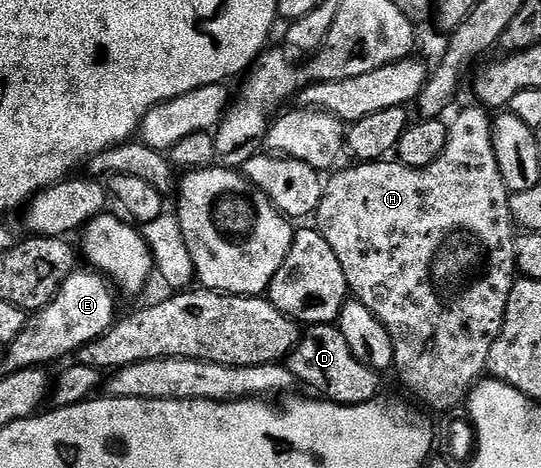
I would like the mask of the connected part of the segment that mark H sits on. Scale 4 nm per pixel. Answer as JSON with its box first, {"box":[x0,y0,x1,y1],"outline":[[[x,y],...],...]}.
{"box":[315,107,519,414],"outline":[[[476,107],[463,109],[451,120],[445,152],[435,158],[431,166],[412,168],[400,162],[388,164],[390,161],[382,158],[376,162],[354,163],[354,168],[345,168],[342,172],[334,171],[334,176],[324,181],[325,193],[315,213],[315,227],[323,234],[323,238],[327,238],[331,250],[335,250],[335,258],[339,258],[343,274],[347,274],[352,299],[363,302],[363,306],[367,306],[367,310],[371,310],[371,314],[375,314],[375,318],[383,322],[387,334],[391,334],[395,372],[401,375],[402,382],[426,404],[426,409],[434,408],[435,411],[441,412],[440,414],[452,413],[457,410],[453,408],[459,407],[460,404],[462,407],[468,401],[469,393],[486,375],[491,346],[495,346],[495,338],[499,338],[507,302],[519,276],[515,262],[515,225],[513,212],[509,208],[511,193],[503,182],[503,174],[499,174],[499,162],[495,162],[494,117],[484,107]]]}

